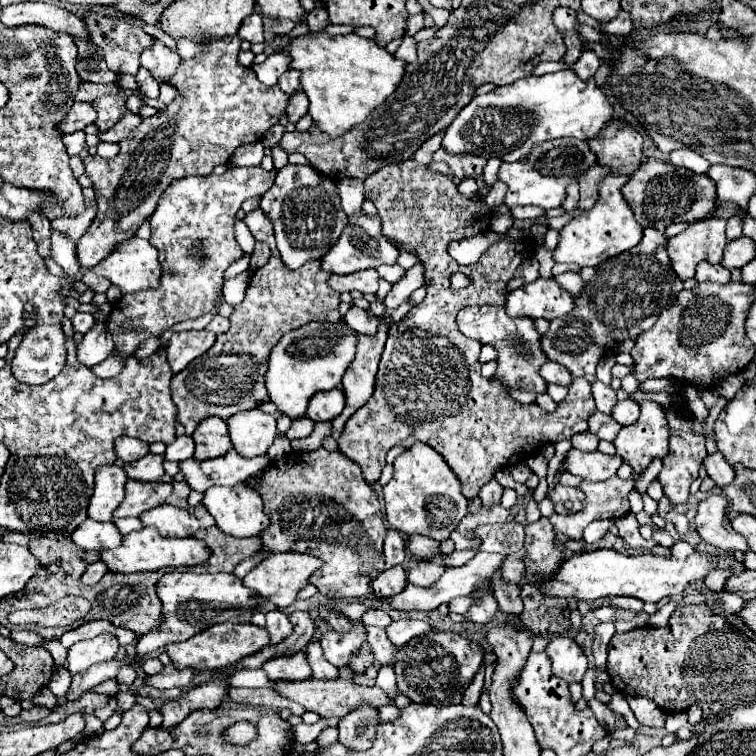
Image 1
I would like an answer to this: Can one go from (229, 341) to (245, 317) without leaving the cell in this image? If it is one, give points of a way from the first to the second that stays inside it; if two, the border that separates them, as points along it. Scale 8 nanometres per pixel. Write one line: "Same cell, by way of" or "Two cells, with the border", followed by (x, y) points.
Same cell, by way of (239, 338)

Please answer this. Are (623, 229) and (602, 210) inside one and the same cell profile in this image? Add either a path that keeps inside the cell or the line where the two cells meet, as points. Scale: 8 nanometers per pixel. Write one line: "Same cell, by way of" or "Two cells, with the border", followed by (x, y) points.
Same cell, by way of (614, 219)

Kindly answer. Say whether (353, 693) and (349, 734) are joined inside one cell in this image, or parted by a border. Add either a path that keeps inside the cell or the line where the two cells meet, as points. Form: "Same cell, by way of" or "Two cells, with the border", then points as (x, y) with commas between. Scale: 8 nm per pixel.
Two cells, with the border (340, 719), (350, 714), (350, 712), (356, 710), (357, 707), (363, 706), (365, 703), (375, 706), (377, 709)

